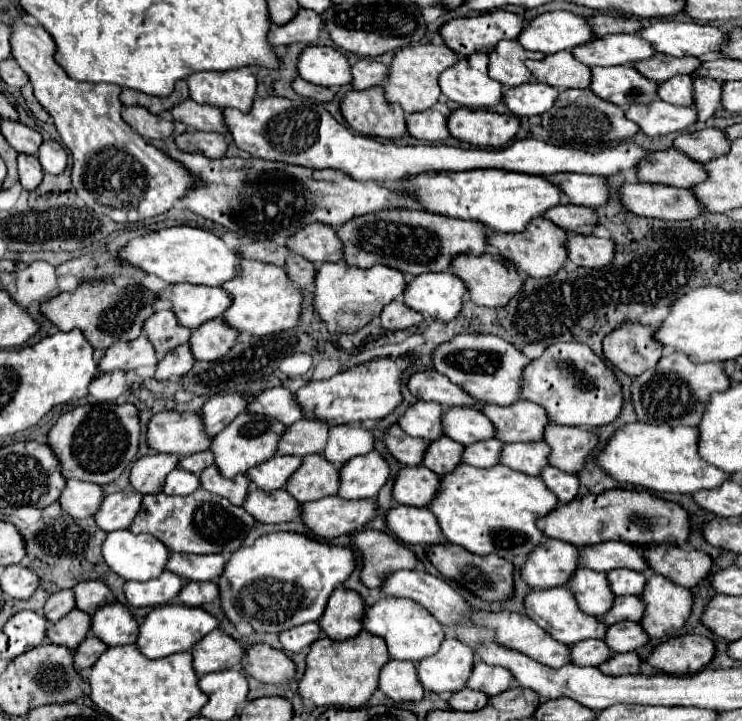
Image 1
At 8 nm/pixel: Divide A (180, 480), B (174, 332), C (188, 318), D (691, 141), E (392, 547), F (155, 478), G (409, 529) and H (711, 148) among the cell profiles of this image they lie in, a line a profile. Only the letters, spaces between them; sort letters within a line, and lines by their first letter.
A
B
C
D H
E
F
G

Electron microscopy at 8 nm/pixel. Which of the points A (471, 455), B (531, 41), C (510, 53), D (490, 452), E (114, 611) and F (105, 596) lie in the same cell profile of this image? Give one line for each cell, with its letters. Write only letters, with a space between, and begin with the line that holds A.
A D
B
C
E
F

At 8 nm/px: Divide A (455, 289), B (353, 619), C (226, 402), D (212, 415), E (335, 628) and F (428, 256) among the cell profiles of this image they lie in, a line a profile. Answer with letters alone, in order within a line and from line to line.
A
B E
C D
F

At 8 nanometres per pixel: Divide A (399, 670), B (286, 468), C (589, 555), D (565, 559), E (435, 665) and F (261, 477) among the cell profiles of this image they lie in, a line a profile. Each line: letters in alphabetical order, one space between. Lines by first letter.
A
B F
C
D
E

